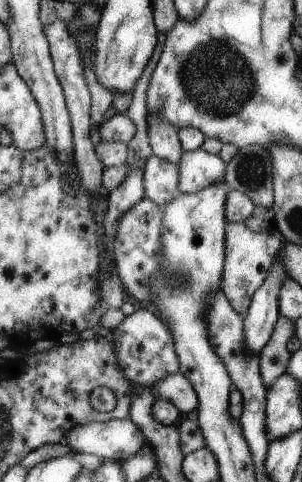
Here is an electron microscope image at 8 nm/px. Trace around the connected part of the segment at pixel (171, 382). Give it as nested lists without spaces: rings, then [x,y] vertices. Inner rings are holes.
[[[169,373],[151,388],[157,398],[169,400],[179,410],[179,413],[190,413],[197,407],[198,399],[191,384],[177,373]]]

